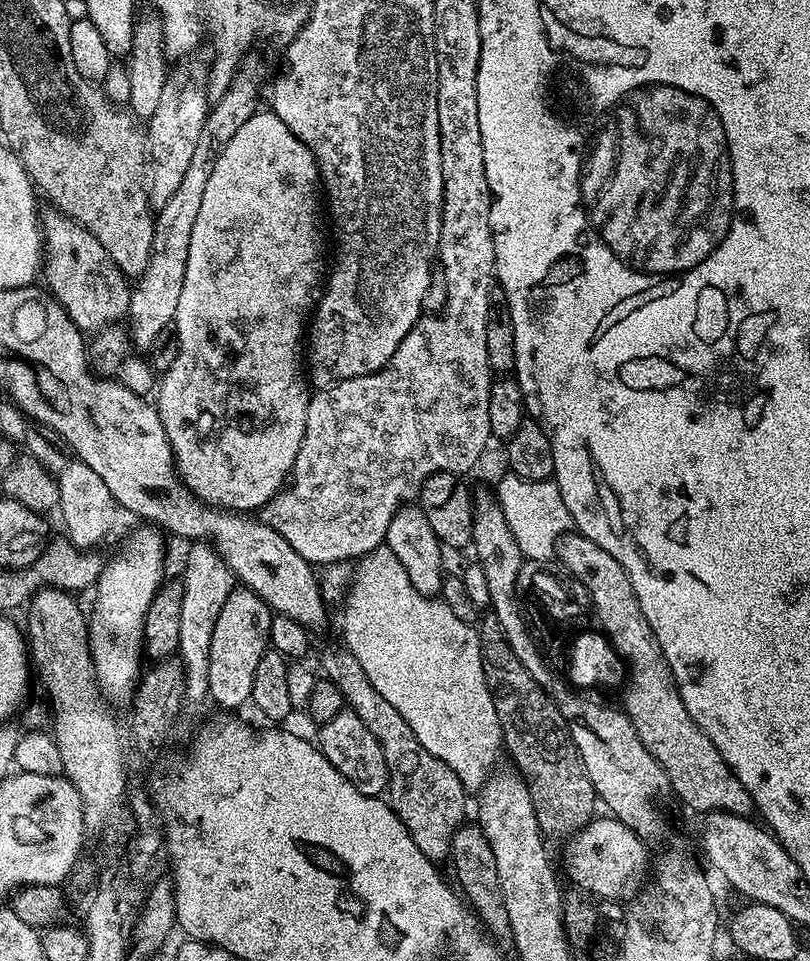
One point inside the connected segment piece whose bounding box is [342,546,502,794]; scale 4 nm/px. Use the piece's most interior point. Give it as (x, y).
(418, 654)

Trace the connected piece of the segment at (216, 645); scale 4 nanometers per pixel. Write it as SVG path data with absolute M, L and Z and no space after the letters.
M243 586L233 587L222 605L218 622L214 622L214 638L210 638L210 682L208 696L224 708L240 708L252 698L254 670L262 654L269 651L268 635L274 613L258 594Z

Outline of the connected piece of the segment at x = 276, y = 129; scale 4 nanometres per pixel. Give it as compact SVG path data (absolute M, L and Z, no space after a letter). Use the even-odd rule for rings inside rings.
M257 110L247 122L239 127L238 132L230 138L230 142L226 144L225 149L220 153L220 157L217 158L217 162L214 165L214 172L210 175L210 180L206 182L206 190L203 191L202 206L198 206L198 216L194 221L194 228L190 230L189 258L186 259L186 272L182 283L182 294L179 295L178 308L174 321L176 336L174 335L175 348L173 364L159 377L158 387L154 392L156 413L160 415L162 426L168 435L168 441L172 447L172 454L179 479L183 481L183 485L196 499L203 500L205 504L219 506L225 510L231 510L241 514L255 513L257 510L263 508L277 492L285 487L292 469L296 467L298 450L302 446L302 438L306 434L306 410L308 409L308 398L310 395L310 384L306 379L306 360L302 355L302 341L306 336L306 325L313 315L318 303L318 297L321 295L326 283L326 264L324 268L324 228L326 232L326 220L325 217L324 220L320 217L320 196L322 200L322 192L318 187L321 180L322 177L319 168L316 167L314 154L294 135L290 130L290 126L286 126L286 122L282 122L282 118L278 118L275 112L271 110L265 110L265 112L263 112L263 110Z

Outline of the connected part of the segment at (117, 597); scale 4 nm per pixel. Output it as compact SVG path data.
M140 526L128 540L121 556L109 559L94 585L96 605L90 612L88 649L96 671L99 691L109 701L131 697L141 675L142 641L146 610L160 589L164 576L164 544L152 526Z

